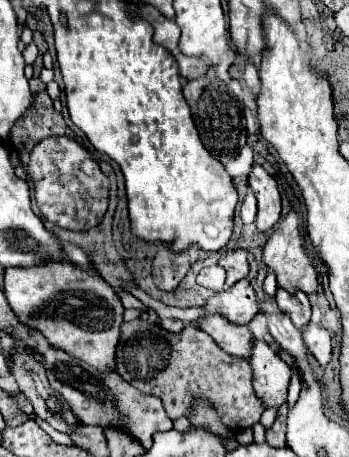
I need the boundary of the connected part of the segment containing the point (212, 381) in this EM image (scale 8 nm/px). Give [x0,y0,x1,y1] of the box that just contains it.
[116,318,266,432]

